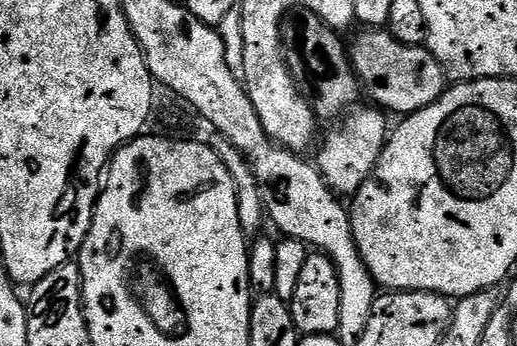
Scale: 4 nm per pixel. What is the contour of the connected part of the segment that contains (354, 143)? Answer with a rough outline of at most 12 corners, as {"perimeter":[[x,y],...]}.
{"perimeter":[[352,111],[317,159],[336,194],[358,192],[387,143],[388,117]]}

